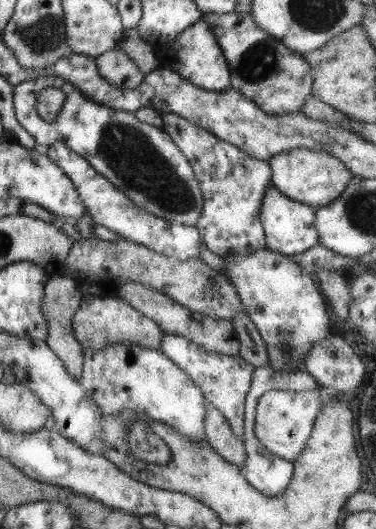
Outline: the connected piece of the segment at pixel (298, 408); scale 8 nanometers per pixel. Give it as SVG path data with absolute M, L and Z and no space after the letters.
M320 385L310 391L271 389L264 392L259 397L256 406L254 433L265 448L265 452L285 461L297 462L297 458L303 452L305 443L313 430L315 418L317 418L322 404L335 397L349 402L349 398L352 396Z

